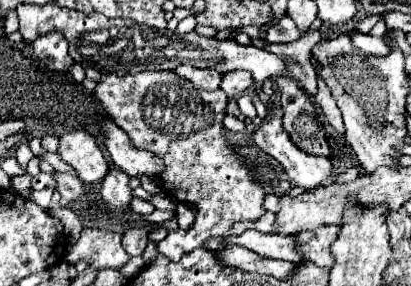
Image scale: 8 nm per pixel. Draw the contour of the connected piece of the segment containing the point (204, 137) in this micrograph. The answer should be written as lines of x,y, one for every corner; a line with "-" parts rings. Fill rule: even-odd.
142,71
136,75
124,75
118,77
114,73
102,73
100,81
96,83
94,97
100,101
102,109
114,119
118,127
122,127
134,147
152,151
156,157
162,159
164,169
160,173
160,183
162,189
172,195
176,201
188,201
196,209
196,221
190,231
172,231
164,241
158,243
158,253
164,257
178,261
184,253
190,253
192,249
202,247
202,243
210,237
220,237
224,235
236,221
242,219
258,219
266,213
262,207
264,203
264,189
256,183
254,177
248,173
248,165
242,161
242,157
234,151
234,147
226,139
226,127
224,127
224,117
226,117
226,103
228,97
222,89
218,91
198,91
190,81
178,77
174,71

